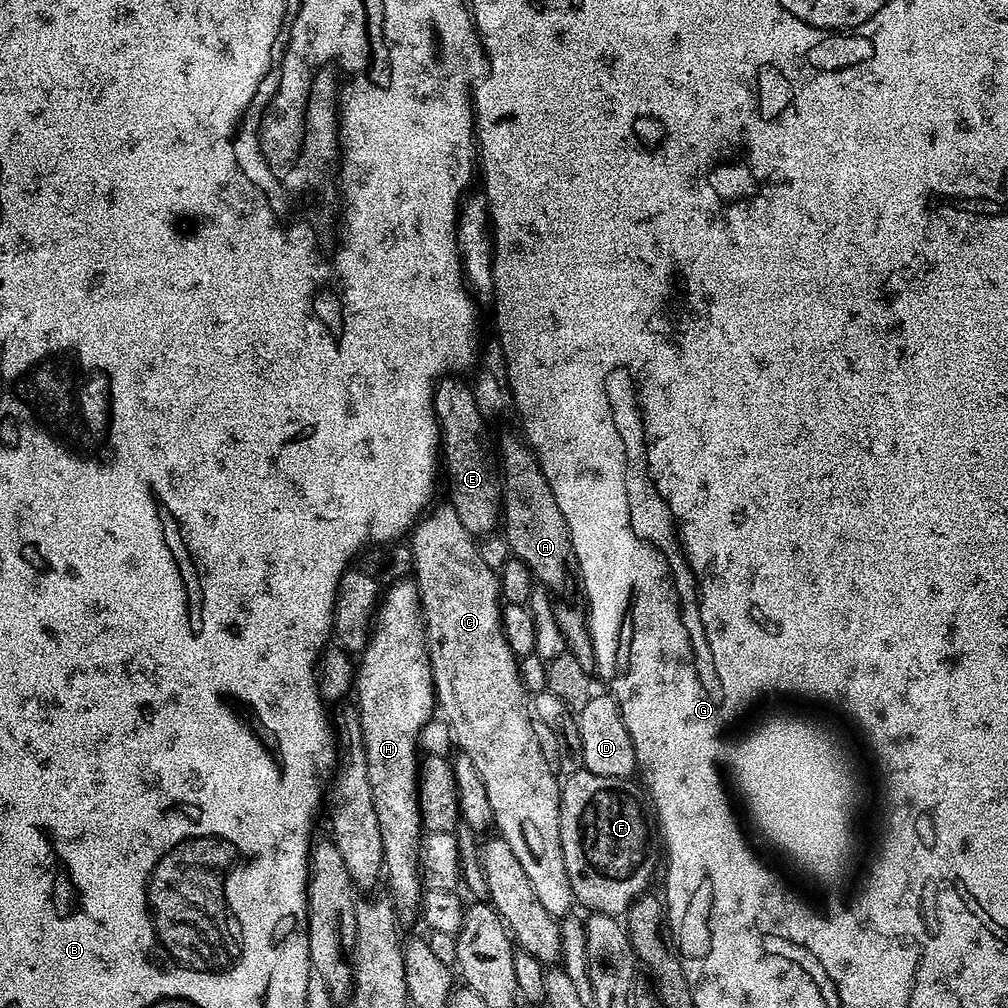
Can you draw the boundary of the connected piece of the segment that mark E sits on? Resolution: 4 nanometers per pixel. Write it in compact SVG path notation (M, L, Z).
M456 376L441 377L432 396L440 428L442 470L448 476L446 498L468 533L486 536L497 529L502 514L502 480L493 447L491 450L488 446L487 423L476 406L471 387L460 380L463 379Z

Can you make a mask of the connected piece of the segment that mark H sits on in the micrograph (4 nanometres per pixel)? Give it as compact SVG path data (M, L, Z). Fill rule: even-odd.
M411 579L400 580L397 584L387 585L382 599L377 607L375 617L372 622L372 631L368 634L368 644L363 652L358 656L358 667L354 672L354 707L360 713L360 725L364 735L364 749L366 750L366 774L370 774L370 790L374 794L374 814L378 814L378 826L382 830L382 846L384 847L384 872L386 873L386 884L392 891L390 900L401 913L417 911L418 905L422 899L422 873L418 867L418 853L420 850L420 841L422 839L422 825L420 822L420 803L418 801L418 741L422 726L433 719L437 711L436 687L432 684L432 667L428 661L428 642L424 639L424 611L420 605L420 592L416 589L415 583Z

